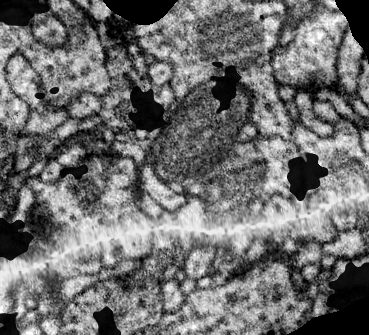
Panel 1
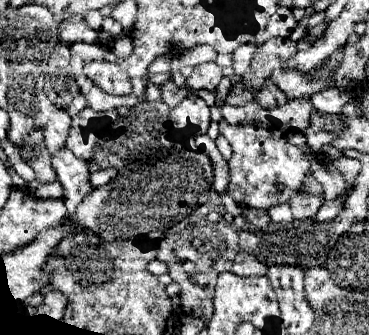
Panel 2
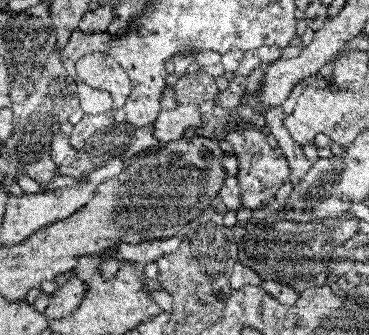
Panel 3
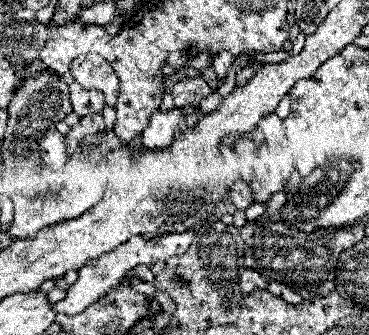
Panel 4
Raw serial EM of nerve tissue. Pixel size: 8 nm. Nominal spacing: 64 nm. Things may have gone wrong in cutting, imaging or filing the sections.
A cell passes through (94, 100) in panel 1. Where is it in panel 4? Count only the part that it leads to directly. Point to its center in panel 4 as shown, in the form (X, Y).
(252, 281)

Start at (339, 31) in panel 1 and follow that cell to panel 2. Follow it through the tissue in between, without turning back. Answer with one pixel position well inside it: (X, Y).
(25, 215)

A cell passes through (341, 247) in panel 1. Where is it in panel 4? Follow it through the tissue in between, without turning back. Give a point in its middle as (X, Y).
(104, 12)

